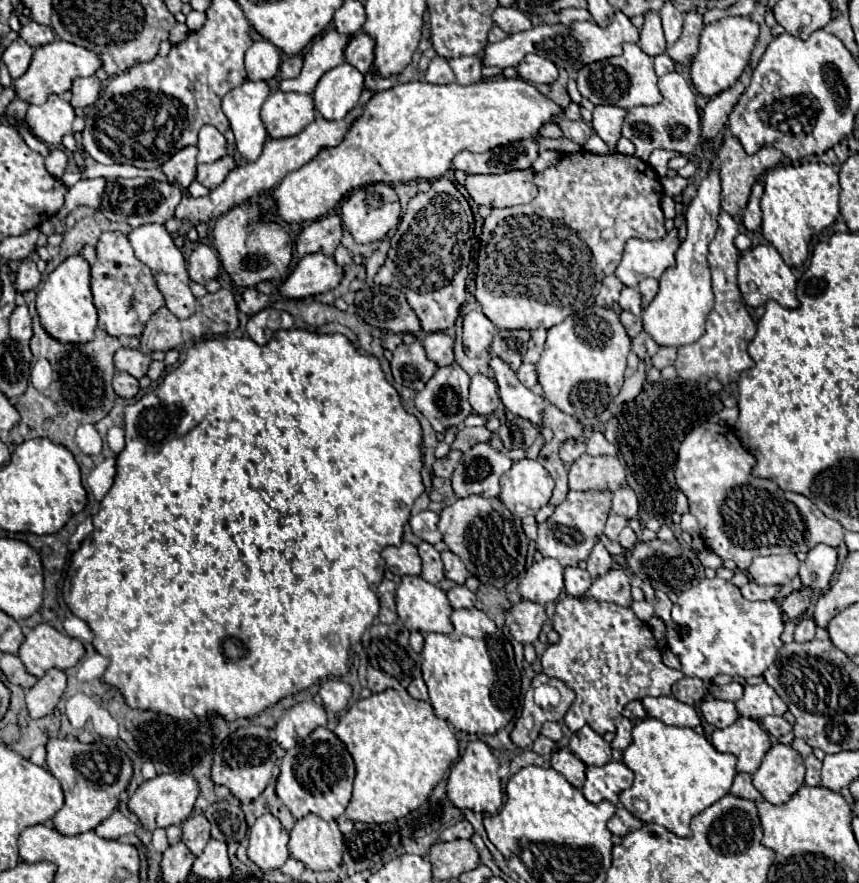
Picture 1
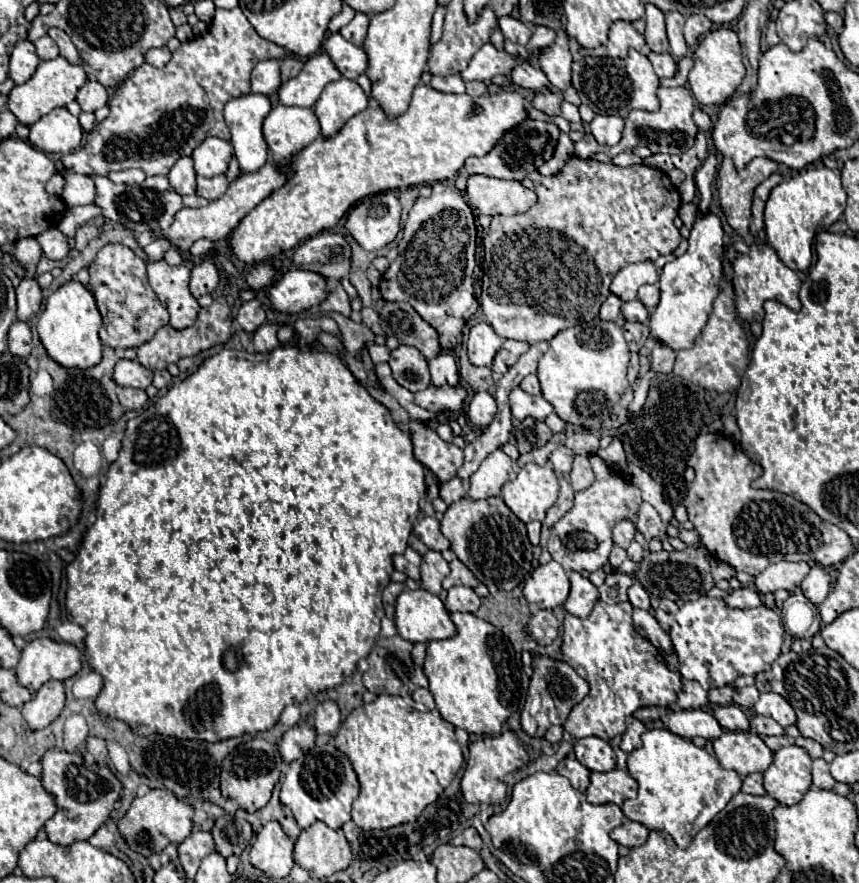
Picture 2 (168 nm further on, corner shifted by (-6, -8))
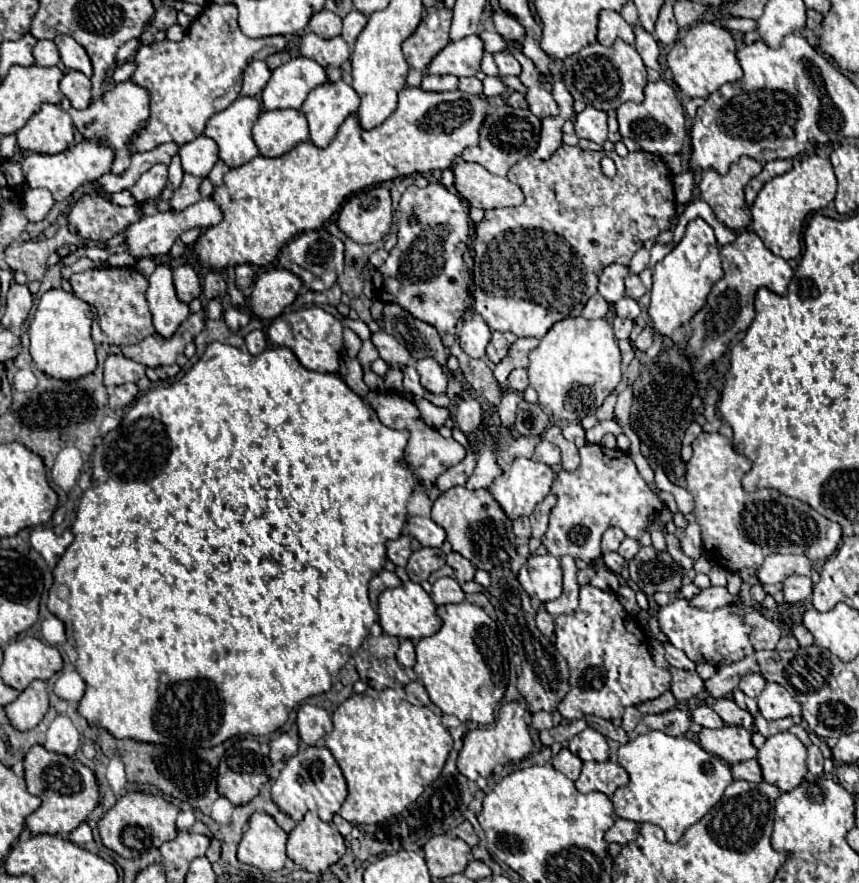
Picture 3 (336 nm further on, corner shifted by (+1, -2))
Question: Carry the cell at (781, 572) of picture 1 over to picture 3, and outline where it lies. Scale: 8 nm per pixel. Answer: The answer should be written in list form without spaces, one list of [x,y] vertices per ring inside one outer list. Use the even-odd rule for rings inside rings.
[[[773,554],[757,570],[757,578],[761,584],[781,584],[781,582],[785,582],[785,578],[789,578],[793,574],[809,576],[809,572],[811,572],[811,560],[807,556]]]

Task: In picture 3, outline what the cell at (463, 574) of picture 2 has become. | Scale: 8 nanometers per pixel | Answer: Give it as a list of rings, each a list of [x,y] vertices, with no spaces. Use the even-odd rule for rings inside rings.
[[[457,552],[447,554],[447,564],[455,570],[455,578],[457,578],[461,584],[473,580],[475,568],[473,568],[473,564],[471,564],[469,560],[465,560],[461,554],[457,554]]]

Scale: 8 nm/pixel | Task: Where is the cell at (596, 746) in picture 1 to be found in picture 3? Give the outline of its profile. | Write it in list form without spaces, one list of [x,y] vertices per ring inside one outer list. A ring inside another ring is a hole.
[[[585,728],[577,736],[569,740],[569,750],[579,756],[583,762],[585,760],[595,760],[595,762],[605,762],[609,758],[609,744],[603,734],[599,734],[593,728]]]

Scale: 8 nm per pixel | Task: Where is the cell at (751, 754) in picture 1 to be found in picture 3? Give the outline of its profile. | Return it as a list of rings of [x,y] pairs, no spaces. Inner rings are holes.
[[[723,726],[717,730],[703,728],[699,732],[701,746],[725,760],[727,764],[739,764],[757,756],[757,748],[751,744],[751,732],[743,726]]]

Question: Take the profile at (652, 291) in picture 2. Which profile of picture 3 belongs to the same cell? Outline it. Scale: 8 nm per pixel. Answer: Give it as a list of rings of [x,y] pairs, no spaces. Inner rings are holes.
[[[629,276],[627,280],[625,280],[625,294],[627,296],[631,296],[631,298],[635,298],[635,300],[639,300],[647,290],[645,290],[645,286],[643,286],[643,282],[639,280],[639,276]]]

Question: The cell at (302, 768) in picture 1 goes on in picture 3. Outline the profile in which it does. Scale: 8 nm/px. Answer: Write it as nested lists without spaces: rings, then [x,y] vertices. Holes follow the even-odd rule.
[[[303,746],[285,762],[285,768],[271,786],[271,798],[279,810],[295,822],[299,822],[307,810],[315,810],[323,822],[331,822],[347,798],[347,782],[337,760],[325,746]]]

